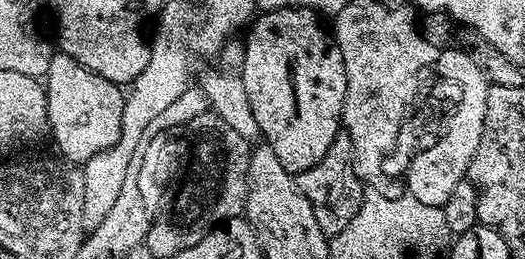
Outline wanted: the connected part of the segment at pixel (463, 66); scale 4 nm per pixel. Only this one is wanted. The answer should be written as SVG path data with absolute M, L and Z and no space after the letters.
M440 50L438 58L442 61L442 74L446 74L446 78L454 78L454 82L462 86L462 110L458 110L458 118L454 118L454 126L450 126L450 134L446 134L446 142L442 142L442 146L435 144L430 154L423 153L411 158L405 166L409 197L420 200L420 204L441 207L448 200L452 188L456 188L456 184L463 182L469 175L472 156L476 156L476 148L480 148L480 136L484 132L484 116L491 85L463 50Z

